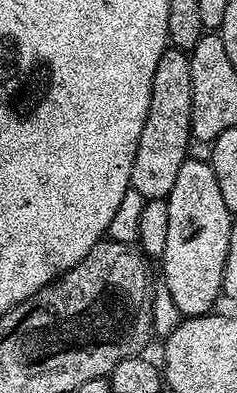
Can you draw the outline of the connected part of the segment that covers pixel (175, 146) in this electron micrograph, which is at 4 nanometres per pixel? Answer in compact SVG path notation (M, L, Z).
M167 49L155 65L155 77L151 89L151 105L143 133L139 133L139 145L135 149L135 165L131 165L130 188L138 191L146 201L165 199L179 177L179 169L190 158L189 143L193 139L191 129L191 65L186 52Z

